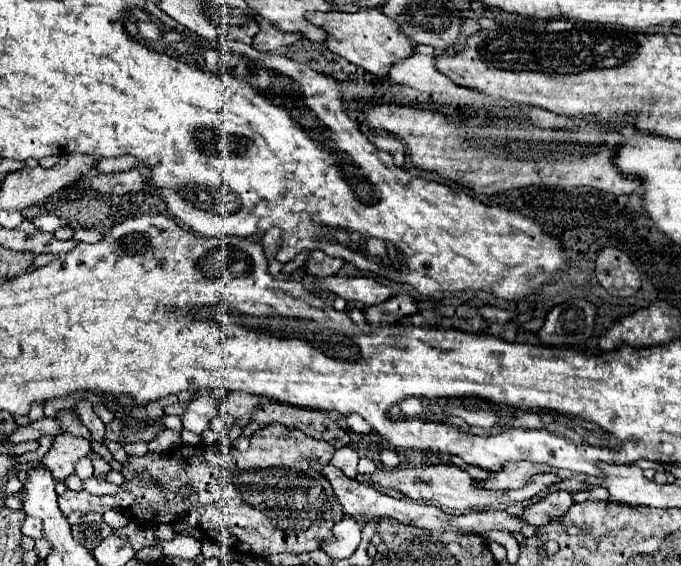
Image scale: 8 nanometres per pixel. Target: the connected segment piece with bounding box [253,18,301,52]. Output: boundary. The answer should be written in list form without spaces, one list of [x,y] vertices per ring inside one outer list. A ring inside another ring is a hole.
[[[257,18],[257,24],[259,24],[259,32],[253,38],[253,48],[259,52],[273,52],[279,50],[281,46],[291,46],[301,38],[301,34],[279,32],[265,18]]]

